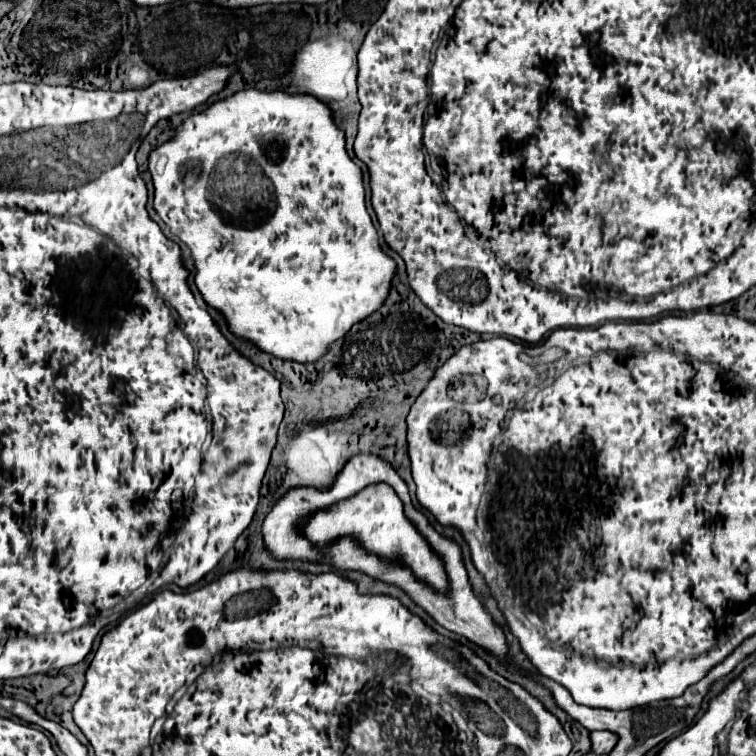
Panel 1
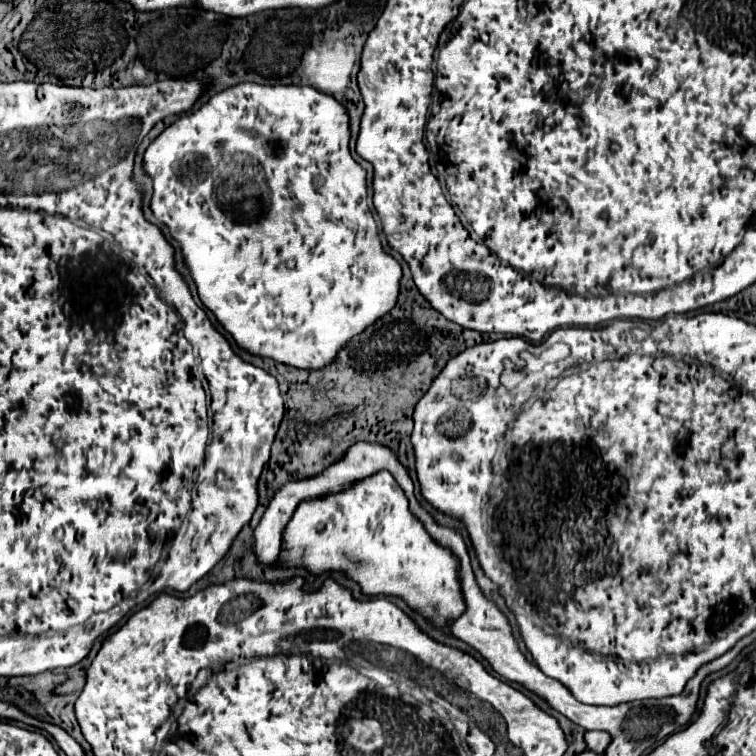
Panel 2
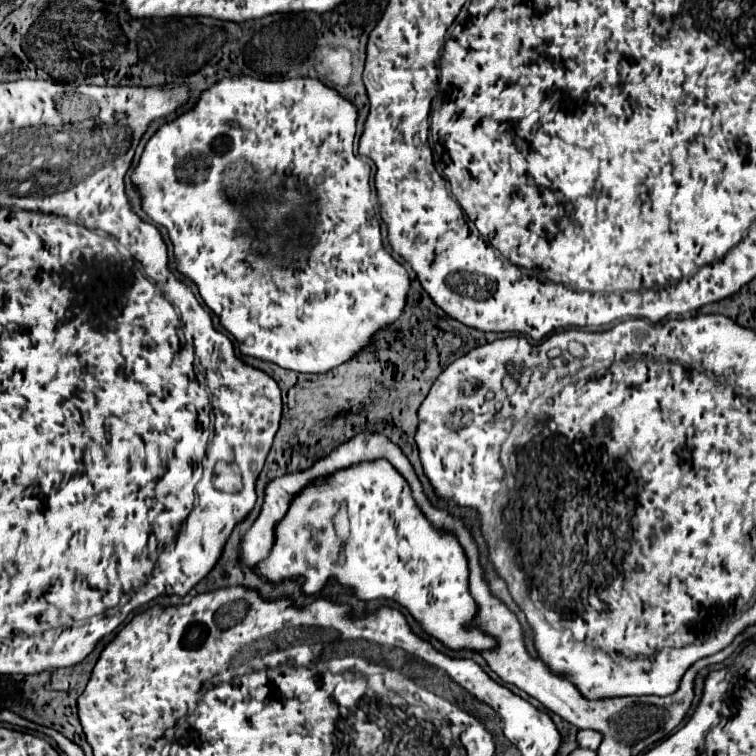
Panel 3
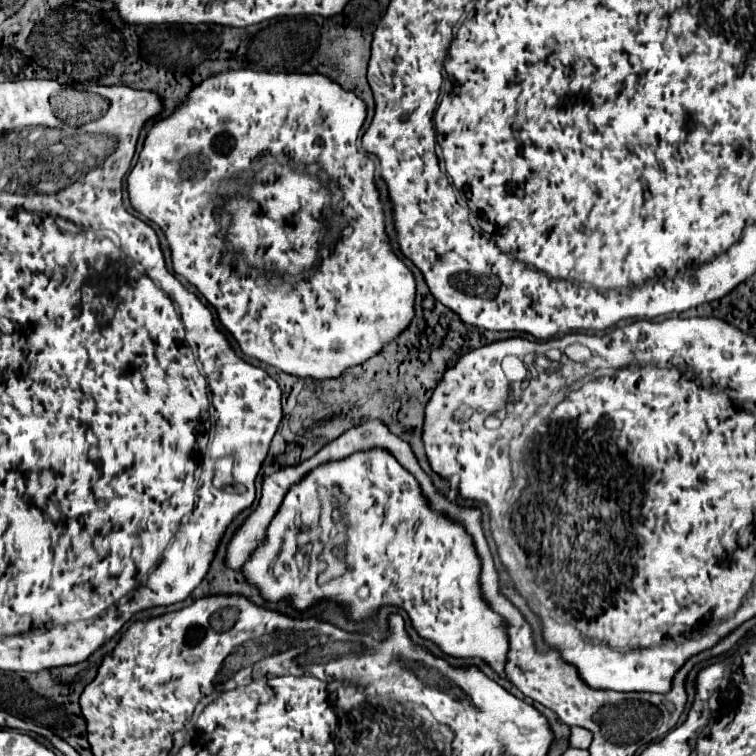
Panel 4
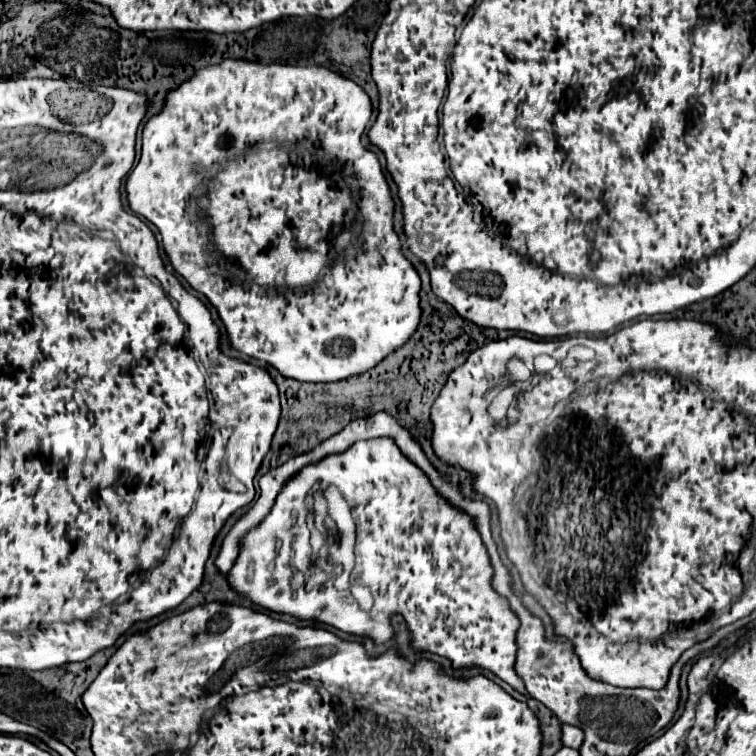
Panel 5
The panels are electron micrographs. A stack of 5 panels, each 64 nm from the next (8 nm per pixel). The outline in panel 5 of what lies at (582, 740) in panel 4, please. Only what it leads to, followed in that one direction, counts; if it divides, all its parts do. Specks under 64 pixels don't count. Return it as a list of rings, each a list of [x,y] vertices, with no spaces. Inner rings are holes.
[[[562,724],[562,744],[564,746],[568,746],[568,748],[580,748],[582,740],[584,740],[584,734],[582,734],[580,728]]]

